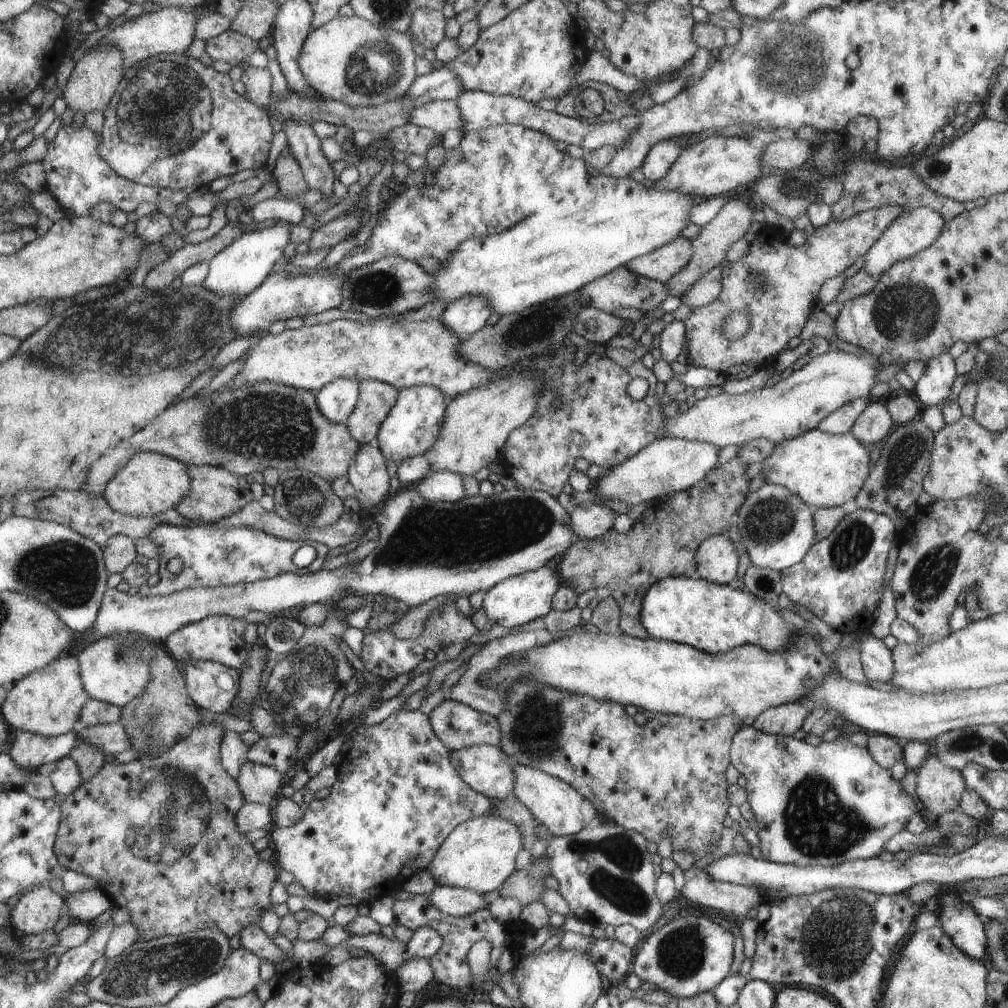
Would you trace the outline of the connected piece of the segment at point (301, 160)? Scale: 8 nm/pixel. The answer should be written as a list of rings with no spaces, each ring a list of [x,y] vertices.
[[[287,120],[283,122],[282,131],[287,144],[306,178],[309,189],[319,190],[322,198],[331,196],[333,180],[336,179],[337,165],[331,163],[323,155],[319,139],[313,129],[305,122]]]

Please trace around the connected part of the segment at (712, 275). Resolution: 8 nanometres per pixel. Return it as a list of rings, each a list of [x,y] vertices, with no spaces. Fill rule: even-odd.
[[[719,264],[701,276],[689,290],[683,292],[680,296],[680,304],[685,304],[691,309],[711,304],[721,292],[721,281],[722,272]]]

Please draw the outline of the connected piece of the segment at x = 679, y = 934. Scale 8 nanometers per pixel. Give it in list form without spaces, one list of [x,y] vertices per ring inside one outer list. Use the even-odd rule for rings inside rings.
[[[699,912],[693,916],[672,917],[648,932],[645,942],[635,954],[631,972],[642,982],[665,990],[671,996],[689,998],[712,990],[729,974],[733,950],[733,936]]]

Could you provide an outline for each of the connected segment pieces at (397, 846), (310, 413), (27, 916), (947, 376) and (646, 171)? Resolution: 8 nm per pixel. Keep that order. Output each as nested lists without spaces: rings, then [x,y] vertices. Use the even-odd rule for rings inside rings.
[[[397,709],[379,724],[361,726],[359,730],[353,732],[350,740],[349,750],[343,754],[341,762],[337,764],[338,777],[330,786],[329,794],[323,799],[315,799],[309,802],[307,808],[302,812],[302,817],[293,826],[276,828],[271,825],[268,829],[268,840],[274,853],[272,859],[276,861],[276,865],[281,870],[293,874],[293,882],[300,884],[309,896],[323,900],[335,900],[337,896],[355,896],[353,902],[363,904],[363,898],[357,898],[357,896],[363,894],[365,890],[371,892],[371,884],[379,888],[377,892],[381,892],[383,895],[391,895],[391,888],[399,888],[405,880],[409,879],[409,876],[413,877],[419,869],[426,868],[431,862],[431,857],[437,852],[439,845],[449,836],[451,830],[469,818],[488,814],[489,808],[493,808],[493,799],[471,790],[471,787],[463,782],[462,776],[458,774],[454,765],[450,762],[450,753],[446,746],[443,746],[443,743],[435,736],[435,731],[431,730],[427,715],[422,714],[419,710]]]
[[[255,382],[255,384],[241,384],[237,388],[223,386],[221,390],[215,390],[208,396],[193,394],[165,408],[157,414],[141,430],[134,432],[133,436],[123,438],[113,450],[109,450],[93,466],[91,474],[87,476],[87,482],[83,484],[82,492],[101,496],[104,494],[109,481],[126,464],[129,464],[135,453],[149,451],[158,452],[168,457],[178,459],[185,466],[209,465],[223,468],[229,474],[246,476],[255,472],[273,467],[277,470],[297,469],[307,470],[328,483],[333,482],[339,476],[346,476],[347,469],[354,461],[355,454],[361,445],[351,438],[350,431],[344,423],[329,422],[323,414],[319,414],[315,404],[316,393],[309,390],[291,388],[275,382]]]
[[[48,886],[34,887],[19,898],[12,910],[12,924],[24,934],[55,930],[65,904],[65,895]]]
[[[949,353],[938,354],[924,362],[923,372],[912,392],[926,407],[937,405],[949,395],[949,388],[956,375],[957,367]]]
[[[666,138],[657,142],[647,152],[646,158],[640,166],[641,174],[647,180],[657,182],[659,178],[665,176],[665,172],[669,170],[669,166],[673,164],[681,150],[681,146],[675,139]]]

